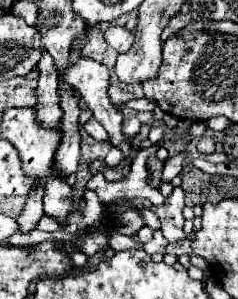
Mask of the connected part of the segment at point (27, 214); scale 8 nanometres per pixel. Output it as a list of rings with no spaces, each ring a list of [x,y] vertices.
[[[38,184],[34,188],[34,192],[28,194],[28,202],[26,202],[26,206],[24,206],[24,210],[16,222],[18,222],[22,232],[28,232],[36,226],[40,216],[44,216],[44,210],[42,210],[42,186]]]

